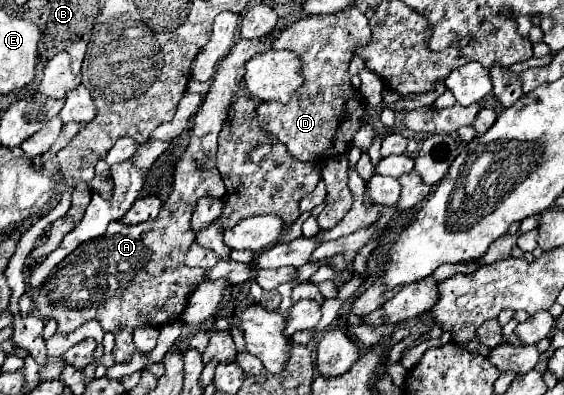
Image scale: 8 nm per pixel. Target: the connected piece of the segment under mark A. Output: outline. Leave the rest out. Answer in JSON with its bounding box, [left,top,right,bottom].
[34,27,280,363]

